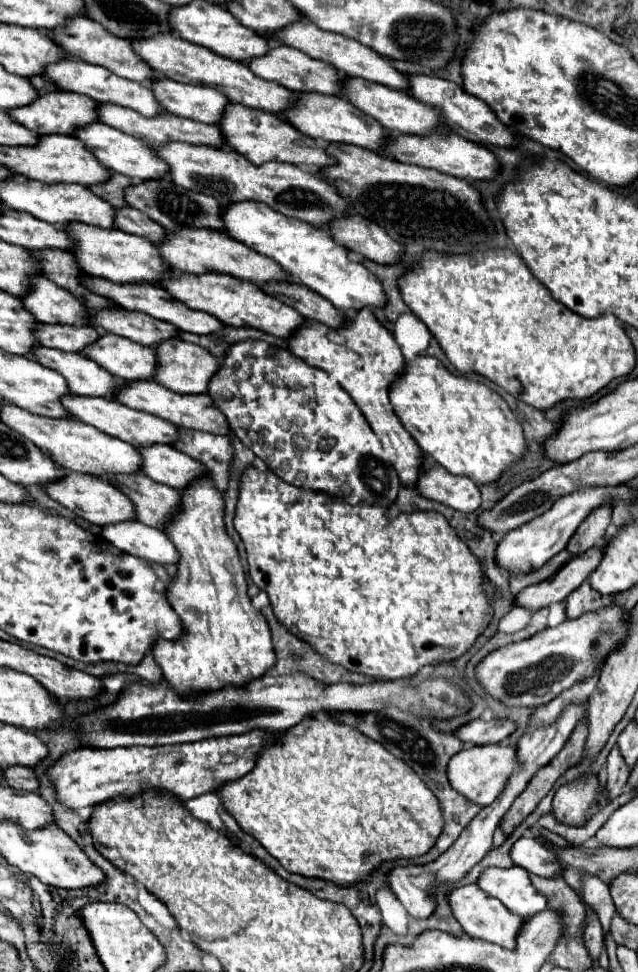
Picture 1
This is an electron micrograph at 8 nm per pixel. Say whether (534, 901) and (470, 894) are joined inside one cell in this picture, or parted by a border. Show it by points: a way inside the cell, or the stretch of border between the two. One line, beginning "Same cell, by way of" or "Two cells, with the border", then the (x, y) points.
Two cells, with the border (477, 884), (485, 893), (501, 901), (511, 913), (515, 913), (515, 915), (526, 920)

